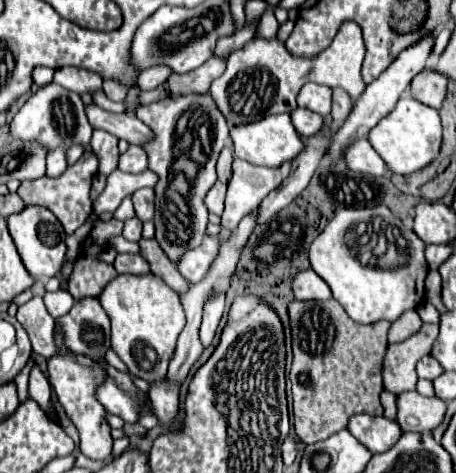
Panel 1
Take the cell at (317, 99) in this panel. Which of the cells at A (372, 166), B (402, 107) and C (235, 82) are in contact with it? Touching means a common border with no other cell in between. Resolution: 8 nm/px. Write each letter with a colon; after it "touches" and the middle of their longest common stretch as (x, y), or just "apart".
A: apart
B: apart
C: touches (310, 82)

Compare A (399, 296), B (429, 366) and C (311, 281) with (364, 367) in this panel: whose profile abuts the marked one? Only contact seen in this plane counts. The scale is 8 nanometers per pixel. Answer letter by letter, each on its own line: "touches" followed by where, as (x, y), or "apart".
A: touches (356, 321)
B: apart
C: touches (313, 299)

